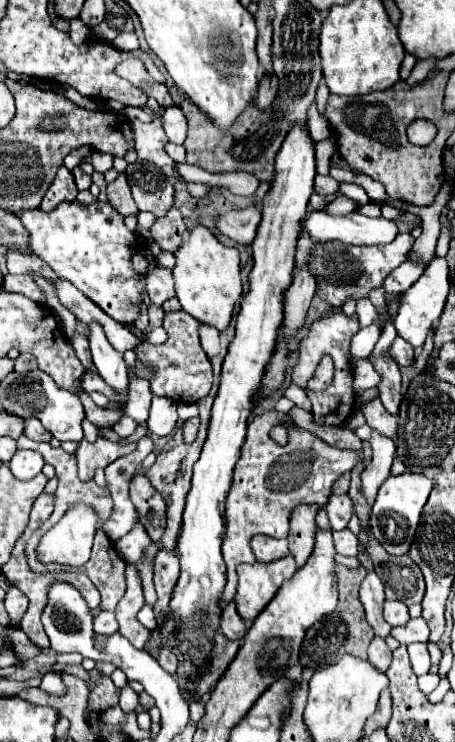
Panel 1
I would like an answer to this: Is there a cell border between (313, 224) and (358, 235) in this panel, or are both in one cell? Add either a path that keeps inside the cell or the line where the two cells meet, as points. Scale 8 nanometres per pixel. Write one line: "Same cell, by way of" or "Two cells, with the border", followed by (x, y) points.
Same cell, by way of (336, 227)

